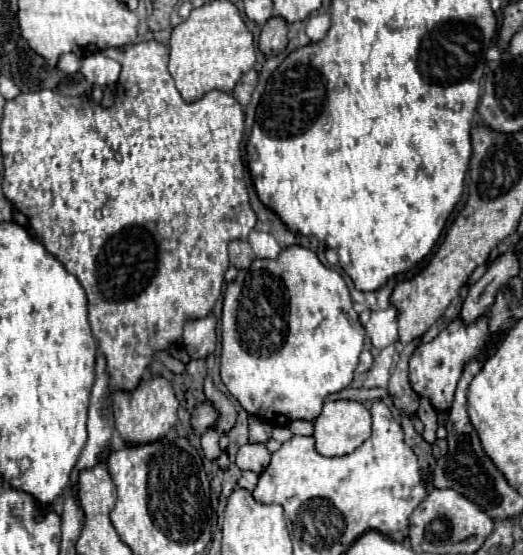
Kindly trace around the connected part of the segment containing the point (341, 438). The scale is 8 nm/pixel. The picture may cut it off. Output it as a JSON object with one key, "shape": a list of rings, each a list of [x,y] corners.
{"shape":[[[328,401],[314,419],[316,451],[324,457],[352,453],[370,437],[370,413],[356,401]]]}

